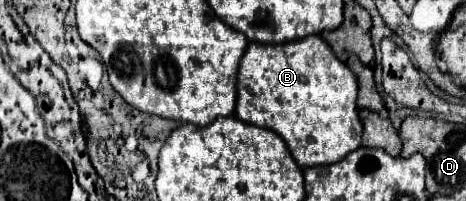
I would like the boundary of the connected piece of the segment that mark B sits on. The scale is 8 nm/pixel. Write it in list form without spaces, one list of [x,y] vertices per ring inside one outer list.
[[[308,36],[286,44],[256,44],[252,42],[242,56],[238,70],[238,100],[236,118],[242,122],[268,128],[284,138],[290,154],[302,168],[324,166],[340,162],[346,154],[356,150],[362,142],[362,122],[358,118],[358,82],[356,74],[340,62],[332,48],[320,36]]]

